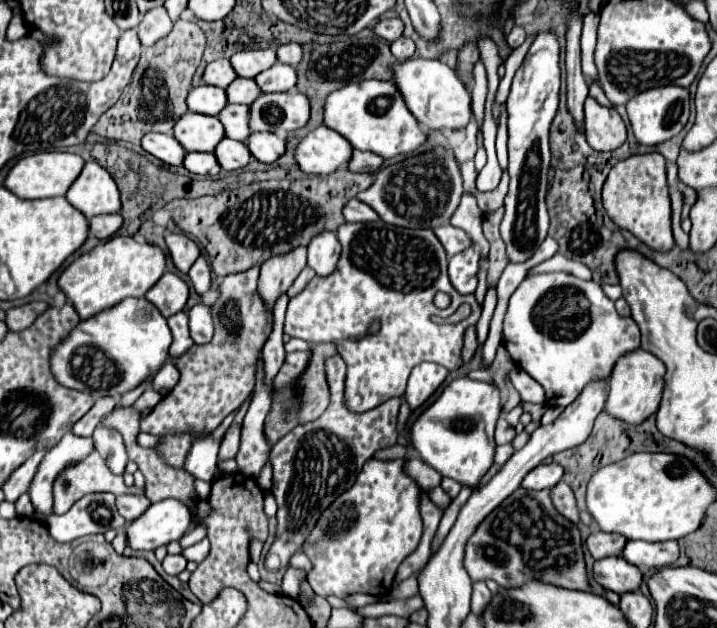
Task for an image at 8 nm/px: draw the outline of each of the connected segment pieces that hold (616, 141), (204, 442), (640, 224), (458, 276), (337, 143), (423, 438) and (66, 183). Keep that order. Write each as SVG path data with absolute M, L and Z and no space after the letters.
M588 97L584 103L586 139L596 151L614 151L626 141L626 125L616 109L608 109Z
M236 411L230 413L212 435L200 437L192 443L190 453L186 455L186 461L184 461L184 469L190 471L196 479L204 479L204 481L212 483L214 477L218 475L216 461L218 461L220 441L222 441L222 435L225 434L230 423L234 420L234 415L236 415Z
M660 153L632 155L618 161L604 183L602 201L608 217L622 229L628 229L632 235L642 239L648 247L656 251L668 251L674 245L672 227L670 227L670 193L666 183L666 159Z
M472 243L468 249L456 253L448 261L448 275L454 285L454 289L462 295L470 295L478 287L478 269L480 269L480 251L476 243Z
M322 125L300 139L294 157L300 171L308 175L328 175L346 167L352 157L352 145Z
M468 377L454 379L412 425L412 447L418 451L420 459L442 473L442 477L476 489L494 463L494 427L500 413L502 395L494 383L472 381Z
M60 151L34 153L16 161L16 165L8 171L4 179L4 187L14 195L18 195L20 199L44 199L44 197L66 195L74 179L80 175L82 167L84 167L84 159L76 153L60 153Z

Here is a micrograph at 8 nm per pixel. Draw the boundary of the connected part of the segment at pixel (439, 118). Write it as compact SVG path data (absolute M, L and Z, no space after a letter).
M410 57L392 63L390 73L396 89L400 89L400 95L408 105L408 111L418 119L420 125L428 129L464 129L472 119L468 89L456 77L454 69L444 65L442 61Z

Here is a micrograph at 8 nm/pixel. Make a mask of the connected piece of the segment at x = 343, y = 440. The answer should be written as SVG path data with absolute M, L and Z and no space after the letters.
M336 355L324 363L330 387L328 409L316 421L294 427L270 451L270 461L274 467L272 495L278 503L278 521L282 525L282 535L284 539L288 539L288 567L290 557L302 549L308 533L316 527L320 513L324 513L324 509L328 509L328 505L332 505L332 501L340 493L354 485L362 465L378 449L396 445L398 437L396 417L400 409L400 399L388 399L380 407L366 413L350 413L344 407L346 363Z

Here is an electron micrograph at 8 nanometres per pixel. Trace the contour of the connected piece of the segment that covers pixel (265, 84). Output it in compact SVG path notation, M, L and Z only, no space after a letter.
M276 63L272 65L272 69L260 73L260 77L254 77L254 81L262 93L292 91L296 89L296 69L284 63Z

